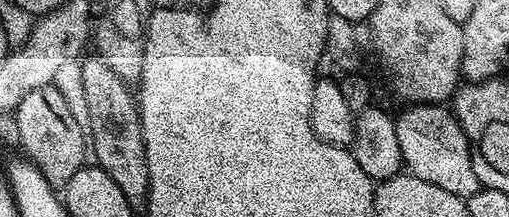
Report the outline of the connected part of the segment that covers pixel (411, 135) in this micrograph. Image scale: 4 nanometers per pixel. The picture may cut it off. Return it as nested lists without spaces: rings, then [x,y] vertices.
[[[410,106],[402,115],[394,118],[396,141],[400,144],[402,165],[412,176],[425,180],[428,184],[436,184],[436,188],[444,188],[444,192],[452,192],[452,196],[467,200],[479,190],[480,183],[476,176],[476,168],[472,168],[470,141],[466,139],[466,130],[458,123],[453,109],[442,106]]]

